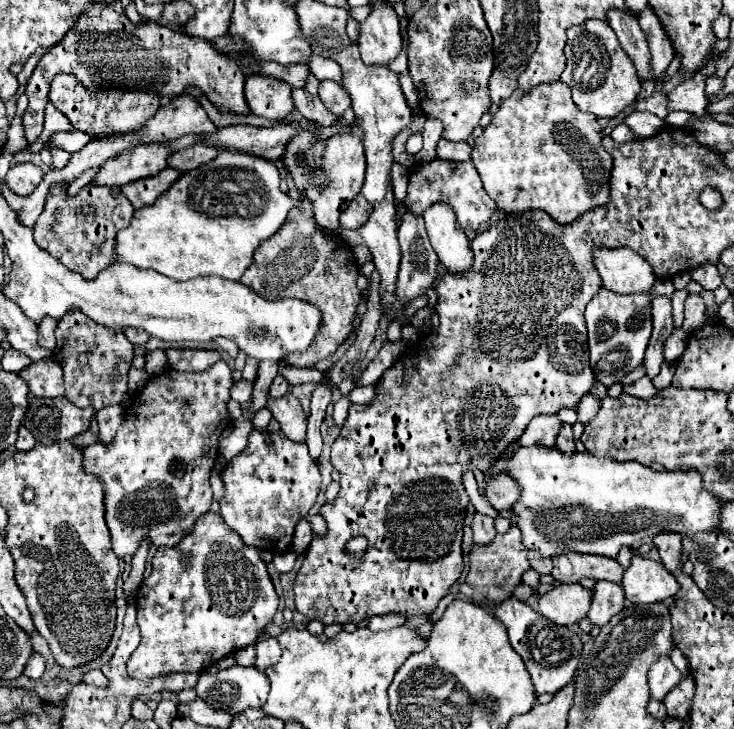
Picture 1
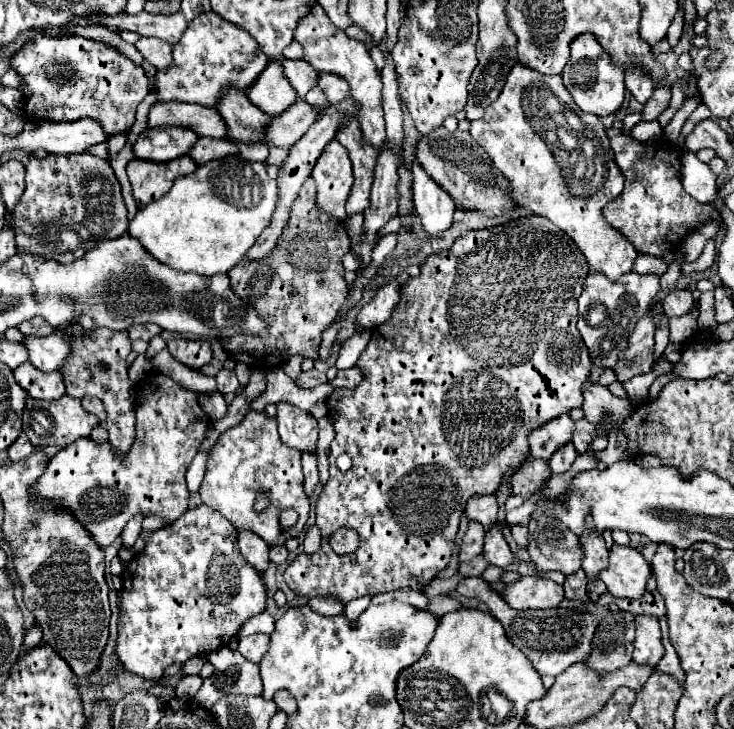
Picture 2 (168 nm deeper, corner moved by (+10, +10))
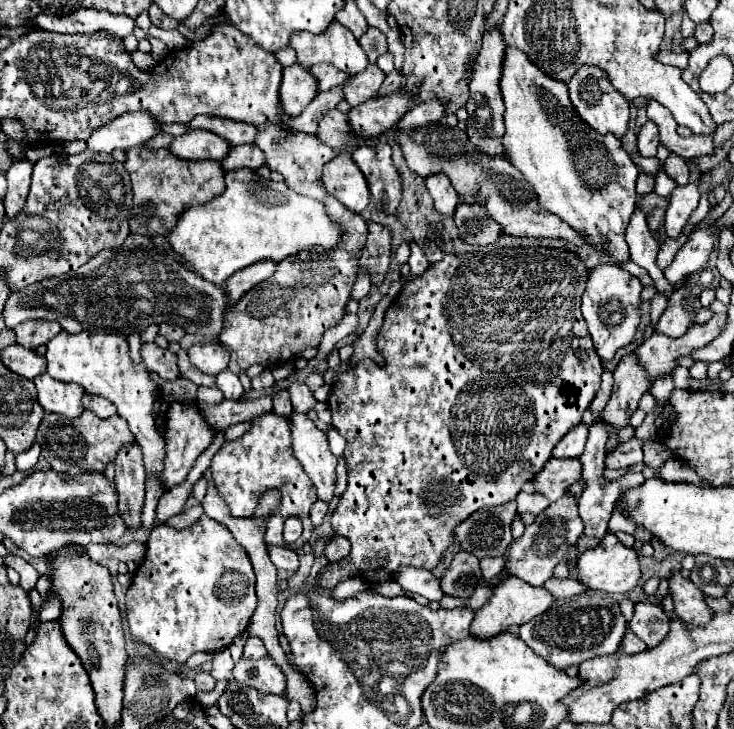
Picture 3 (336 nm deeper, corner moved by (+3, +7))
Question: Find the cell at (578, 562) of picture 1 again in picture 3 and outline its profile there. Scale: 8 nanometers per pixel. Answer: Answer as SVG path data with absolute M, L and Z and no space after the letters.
M563 496L537 516L537 520L525 528L521 538L513 540L513 544L509 546L505 568L511 576L517 576L531 586L541 586L545 580L553 576L553 568L563 560L563 556L567 554L567 548L573 542L577 542L581 534L583 534L583 520L579 518L579 512L577 512L577 498Z

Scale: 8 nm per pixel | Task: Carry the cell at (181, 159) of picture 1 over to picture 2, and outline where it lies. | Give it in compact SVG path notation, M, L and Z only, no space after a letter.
M198 137L198 141L194 143L194 149L190 149L190 153L186 153L186 155L196 163L206 163L206 161L226 157L232 153L236 153L236 147L232 143L228 143L226 139Z

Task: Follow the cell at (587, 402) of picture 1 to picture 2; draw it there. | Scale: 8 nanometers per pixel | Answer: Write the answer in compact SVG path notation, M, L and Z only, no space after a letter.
M586 385L584 387L584 403L582 403L582 411L584 411L584 419L590 423L598 423L604 413L604 409L612 409L614 411L614 419L620 421L624 415L628 415L634 409L634 403L628 399L620 399L614 397L604 385Z

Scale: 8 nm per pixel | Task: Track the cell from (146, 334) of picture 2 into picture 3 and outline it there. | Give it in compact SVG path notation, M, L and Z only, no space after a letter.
M161 324L159 334L163 334L169 342L179 342L185 336L185 330L181 326L171 326L171 324Z

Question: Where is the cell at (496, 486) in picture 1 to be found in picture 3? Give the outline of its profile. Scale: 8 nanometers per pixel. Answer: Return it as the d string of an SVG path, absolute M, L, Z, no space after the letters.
M551 458L545 468L535 476L535 490L551 502L559 500L565 490L581 478L581 462L577 458Z

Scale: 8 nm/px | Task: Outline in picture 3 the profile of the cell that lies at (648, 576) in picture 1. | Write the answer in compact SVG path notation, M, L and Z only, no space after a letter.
M605 534L599 546L587 548L577 558L577 568L569 572L569 578L585 584L591 590L603 590L603 592L631 592L639 584L639 560L637 552L633 548L623 546L615 534Z

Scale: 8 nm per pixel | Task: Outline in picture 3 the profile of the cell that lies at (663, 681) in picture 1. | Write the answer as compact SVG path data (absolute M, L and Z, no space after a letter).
M637 602L635 614L629 620L629 630L635 632L649 648L653 648L667 636L669 618L659 604Z

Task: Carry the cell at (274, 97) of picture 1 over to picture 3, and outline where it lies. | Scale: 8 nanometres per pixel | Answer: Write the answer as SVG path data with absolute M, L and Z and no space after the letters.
M299 64L283 68L281 106L285 114L301 114L313 96L317 96L317 80L313 80L313 74L307 68L301 68Z

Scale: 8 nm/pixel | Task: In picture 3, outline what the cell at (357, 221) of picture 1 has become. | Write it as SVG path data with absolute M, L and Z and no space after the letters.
M381 134L379 144L375 148L361 146L353 152L353 160L359 166L359 170L365 174L369 190L375 198L387 196L387 214L395 214L399 202L401 202L401 174L395 168L391 160L391 146L387 144L387 136Z

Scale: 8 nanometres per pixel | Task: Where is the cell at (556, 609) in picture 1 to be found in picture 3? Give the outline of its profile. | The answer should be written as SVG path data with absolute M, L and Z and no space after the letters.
M513 576L505 578L493 588L493 594L489 596L489 600L479 610L475 610L475 618L471 624L471 636L479 638L479 640L489 640L497 634L509 630L511 626L521 626L521 624L529 622L531 618L539 616L541 612L545 612L553 604L553 600L555 598L543 586L533 588L519 578L513 578Z

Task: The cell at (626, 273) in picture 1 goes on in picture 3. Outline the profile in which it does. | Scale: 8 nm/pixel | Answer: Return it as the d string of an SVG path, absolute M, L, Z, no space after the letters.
M513 46L505 48L499 86L507 108L505 110L507 132L503 136L507 158L515 168L523 172L525 180L535 188L541 208L557 214L563 222L567 222L577 232L585 232L585 238L593 248L607 250L617 258L619 264L629 262L631 258L629 258L629 246L625 242L625 228L635 208L635 200L637 200L635 180L639 172L637 166L633 166L629 154L623 150L621 142L613 134L599 136L595 130L587 128L573 110L573 104L569 102L567 84L545 76L541 70L537 70L531 64L531 60L519 48Z

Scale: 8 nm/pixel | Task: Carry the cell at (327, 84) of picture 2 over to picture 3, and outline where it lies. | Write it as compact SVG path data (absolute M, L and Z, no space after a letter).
M369 64L369 68L365 72L359 72L351 80L347 80L345 100L351 106L359 106L359 104L367 102L369 98L375 98L383 80L385 80L385 76L387 74L377 64Z

